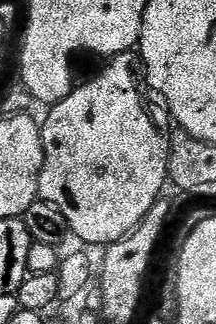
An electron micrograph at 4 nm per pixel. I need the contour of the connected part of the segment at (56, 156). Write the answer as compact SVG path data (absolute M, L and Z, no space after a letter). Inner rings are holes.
M125 51L107 63L110 64L91 83L75 86L68 97L49 108L50 116L41 124L44 165L38 182L41 202L56 205L68 217L70 235L99 249L137 229L163 194L162 186L167 186L170 173L171 140L154 124L142 100L139 76L134 76L139 56L134 51Z

